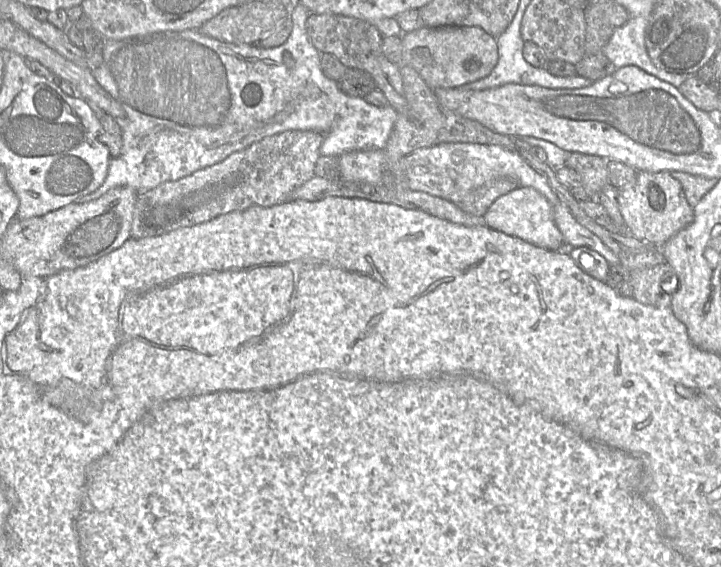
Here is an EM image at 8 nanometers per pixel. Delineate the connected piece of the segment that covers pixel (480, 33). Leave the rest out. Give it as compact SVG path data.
M423 27L402 35L403 65L413 68L432 89L457 88L488 76L498 62L494 37L479 27Z

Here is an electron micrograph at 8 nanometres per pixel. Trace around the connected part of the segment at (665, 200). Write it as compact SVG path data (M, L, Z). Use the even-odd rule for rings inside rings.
M638 172L636 183L628 189L619 189L617 201L625 222L624 232L655 247L661 247L694 220L693 208L688 204L678 180L669 172Z

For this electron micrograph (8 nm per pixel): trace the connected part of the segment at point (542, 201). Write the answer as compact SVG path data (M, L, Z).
M517 187L498 197L483 215L485 225L505 234L521 238L535 246L548 250L562 250L564 237L554 220L552 205L532 187Z

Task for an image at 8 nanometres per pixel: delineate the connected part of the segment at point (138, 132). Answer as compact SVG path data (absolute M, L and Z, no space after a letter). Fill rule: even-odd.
M301 2L297 4L291 13L293 21L292 32L282 45L273 48L263 48L256 44L222 42L204 35L198 29L167 31L156 33L152 36L125 39L137 40L137 42L119 49L109 61L104 61L100 66L92 70L92 74L97 82L120 103L125 111L125 119L115 119L122 131L122 152L120 156L111 158L108 173L102 185L90 194L82 196L74 202L86 203L95 200L105 194L109 189L118 186L128 186L133 188L138 194L144 193L164 182L178 180L195 171L222 162L231 154L244 150L265 137L287 130L314 131L323 134L324 139L320 147L320 154L322 156L339 155L351 151L384 149L396 122L397 111L389 104L378 107L369 104L364 98L348 96L340 90L337 81L329 79L324 75L320 65L321 52L315 48L307 34L306 23L309 13L310 11ZM285 53L290 53L294 59L295 66L293 68L288 68L285 65Z

